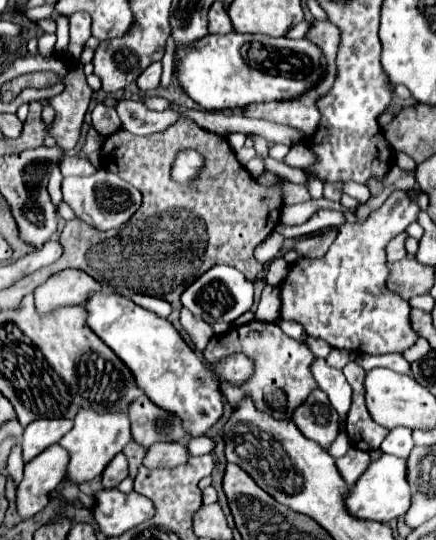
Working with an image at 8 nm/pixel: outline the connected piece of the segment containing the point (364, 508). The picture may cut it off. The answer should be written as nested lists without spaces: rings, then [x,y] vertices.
[[[381,455],[377,461],[369,465],[369,469],[355,483],[345,503],[347,509],[361,519],[387,523],[391,519],[403,517],[405,511],[409,511],[409,503],[411,503],[411,489],[405,479],[405,459],[397,459],[395,455]]]

